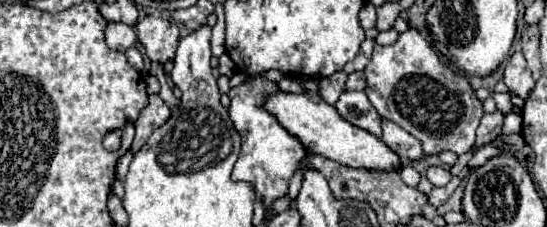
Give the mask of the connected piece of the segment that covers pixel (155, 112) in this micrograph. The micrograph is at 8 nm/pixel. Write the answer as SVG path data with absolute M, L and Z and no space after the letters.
M151 94L149 96L149 104L147 108L139 114L139 118L135 120L135 140L133 140L133 146L131 150L137 152L145 142L147 138L153 134L153 130L157 130L161 124L165 124L169 118L169 108L167 104L157 96L157 94Z

